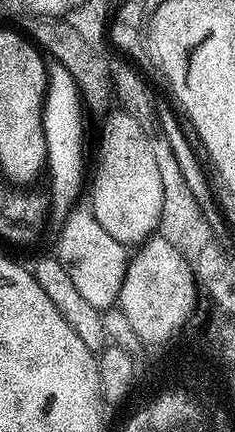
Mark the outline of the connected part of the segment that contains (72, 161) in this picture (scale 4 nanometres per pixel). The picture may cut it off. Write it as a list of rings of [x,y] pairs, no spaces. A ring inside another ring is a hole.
[[[53,61],[46,63],[46,98],[42,102],[42,128],[46,142],[46,167],[50,171],[51,204],[73,204],[78,194],[83,194],[82,174],[87,174],[88,163],[82,160],[82,107],[78,82],[72,77],[64,65]],[[54,202],[54,203],[53,203]]]

